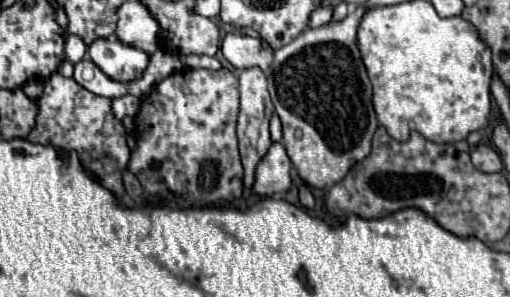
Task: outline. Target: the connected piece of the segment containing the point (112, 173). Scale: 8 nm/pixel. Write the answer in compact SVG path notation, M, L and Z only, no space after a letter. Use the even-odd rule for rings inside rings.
M58 73L54 75L54 79L48 79L44 83L44 93L38 99L36 127L30 131L28 141L54 145L64 151L74 149L84 169L94 173L104 187L108 187L118 199L122 199L122 171L128 165L130 149L126 145L126 129L112 111L112 99L94 95L74 79L66 79Z

